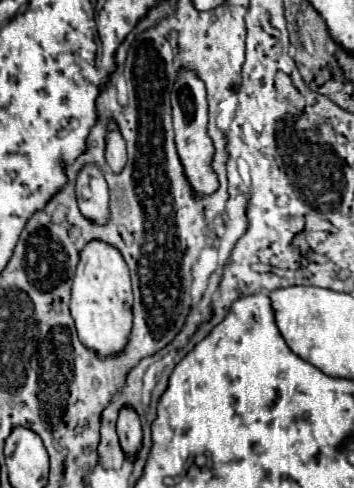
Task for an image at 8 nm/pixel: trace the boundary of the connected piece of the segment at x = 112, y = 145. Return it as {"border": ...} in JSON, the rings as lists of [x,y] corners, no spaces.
{"border":[[[114,122],[110,124],[110,132],[106,136],[106,162],[112,168],[112,172],[116,172],[116,174],[120,174],[126,164],[126,144]]]}

